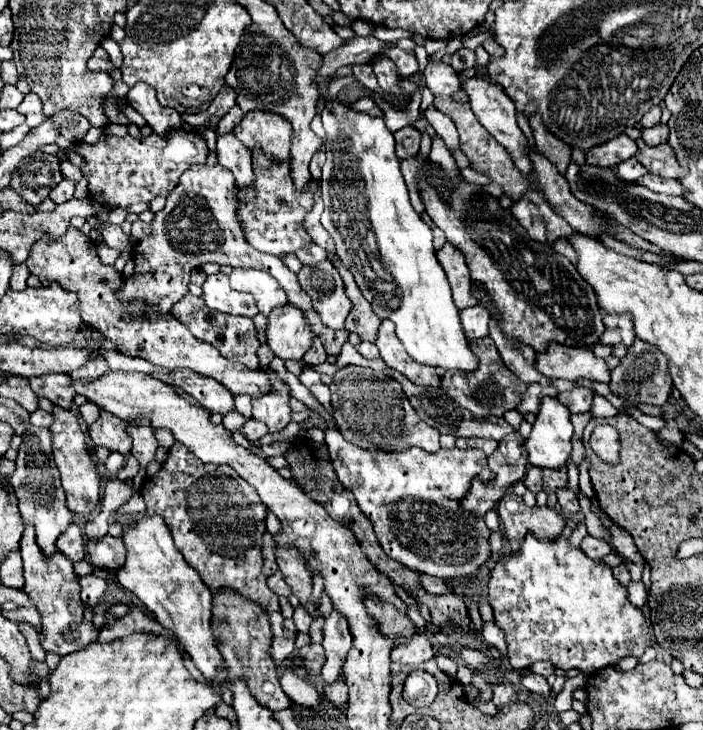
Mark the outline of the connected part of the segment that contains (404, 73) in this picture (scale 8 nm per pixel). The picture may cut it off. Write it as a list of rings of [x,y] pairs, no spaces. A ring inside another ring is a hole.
[[[392,47],[392,49],[386,51],[386,55],[396,63],[400,77],[412,77],[412,75],[416,75],[420,71],[414,51],[404,51],[400,47]]]

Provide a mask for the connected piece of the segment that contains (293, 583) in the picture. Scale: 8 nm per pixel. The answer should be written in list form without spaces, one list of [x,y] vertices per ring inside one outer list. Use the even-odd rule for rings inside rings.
[[[278,545],[276,547],[276,563],[280,573],[284,575],[286,583],[290,585],[292,593],[300,599],[306,611],[312,617],[320,617],[318,601],[312,595],[312,571],[308,571],[308,563],[300,559],[300,553],[292,545]]]

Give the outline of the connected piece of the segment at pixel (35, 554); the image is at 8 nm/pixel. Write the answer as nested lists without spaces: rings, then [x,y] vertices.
[[[26,527],[22,541],[20,541],[20,551],[22,551],[22,561],[24,561],[24,587],[22,591],[30,597],[32,605],[40,613],[40,645],[46,653],[54,655],[68,655],[72,651],[78,651],[92,641],[98,639],[100,629],[94,623],[84,621],[84,609],[80,601],[80,585],[74,573],[72,561],[68,561],[60,551],[56,551],[50,559],[42,555],[40,547],[36,545],[34,539],[34,529]]]

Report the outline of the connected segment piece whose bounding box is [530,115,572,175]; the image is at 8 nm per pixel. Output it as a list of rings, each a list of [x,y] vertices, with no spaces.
[[[532,115],[530,127],[534,131],[538,153],[544,155],[548,161],[552,161],[556,165],[556,169],[564,175],[564,171],[568,169],[568,163],[572,161],[572,157],[570,157],[572,149],[566,143],[562,143],[560,139],[556,139],[552,133],[548,133],[548,129],[542,125],[540,115]]]

